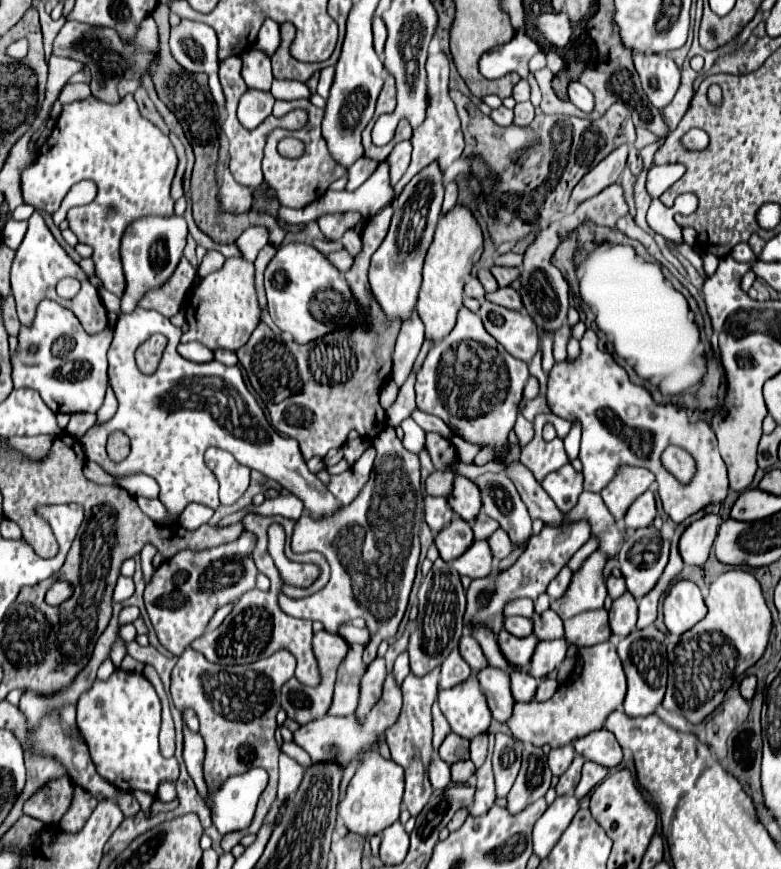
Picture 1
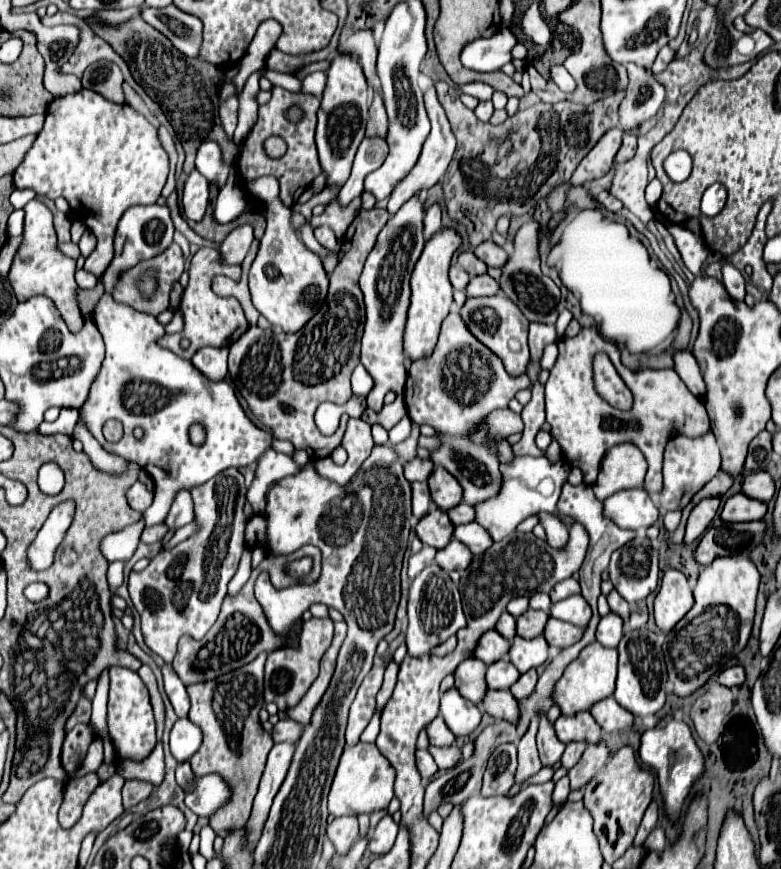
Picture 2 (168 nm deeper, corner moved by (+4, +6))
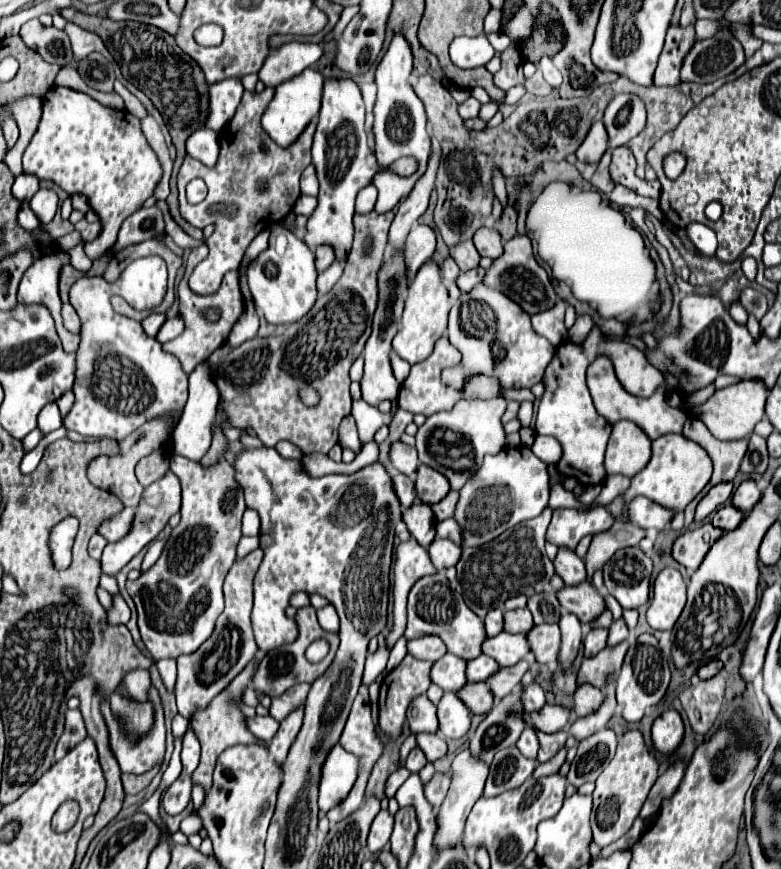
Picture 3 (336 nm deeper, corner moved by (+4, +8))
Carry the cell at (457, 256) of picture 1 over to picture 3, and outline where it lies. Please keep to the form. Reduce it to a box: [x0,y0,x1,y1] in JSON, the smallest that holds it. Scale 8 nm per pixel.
[393,259,449,365]

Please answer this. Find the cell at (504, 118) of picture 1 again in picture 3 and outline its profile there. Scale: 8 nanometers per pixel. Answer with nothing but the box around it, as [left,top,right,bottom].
[459,97,481,119]

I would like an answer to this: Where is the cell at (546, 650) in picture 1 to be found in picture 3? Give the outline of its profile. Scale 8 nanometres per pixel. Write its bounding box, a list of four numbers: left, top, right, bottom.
[483,631,531,667]

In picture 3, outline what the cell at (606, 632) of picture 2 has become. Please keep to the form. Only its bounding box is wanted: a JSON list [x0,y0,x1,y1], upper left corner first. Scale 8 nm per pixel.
[583,627,609,657]

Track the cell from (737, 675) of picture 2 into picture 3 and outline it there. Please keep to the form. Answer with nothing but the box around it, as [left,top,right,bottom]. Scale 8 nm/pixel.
[699,659,723,679]

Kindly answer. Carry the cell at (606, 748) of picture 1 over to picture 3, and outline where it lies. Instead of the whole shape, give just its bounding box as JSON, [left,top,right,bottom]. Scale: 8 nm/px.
[525,705,571,733]

